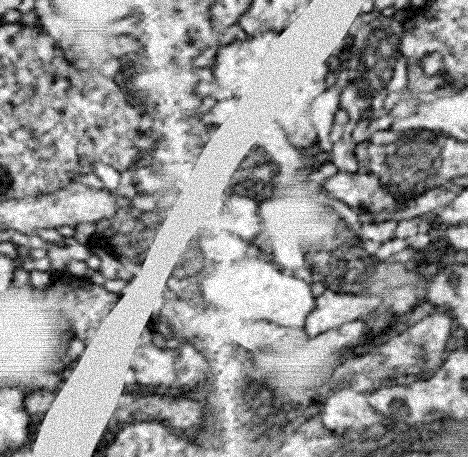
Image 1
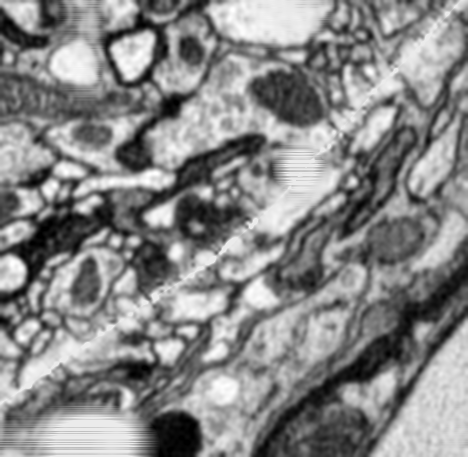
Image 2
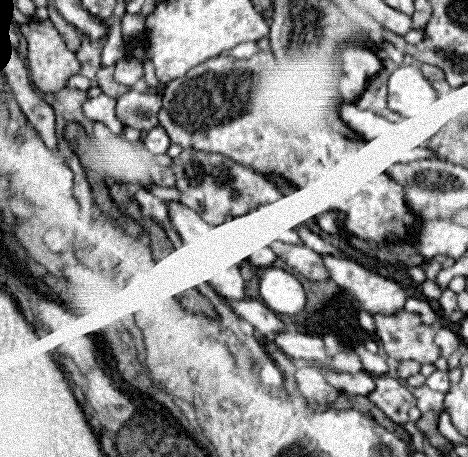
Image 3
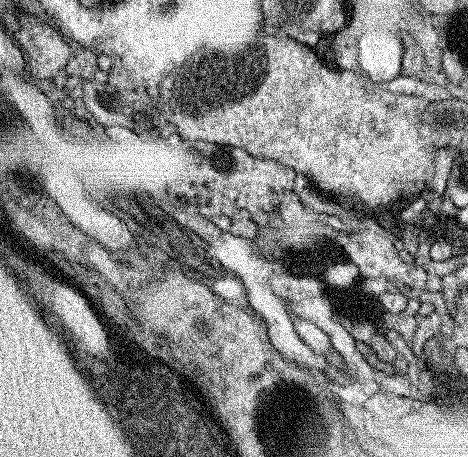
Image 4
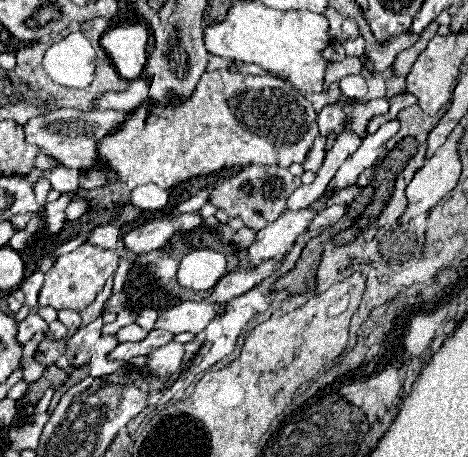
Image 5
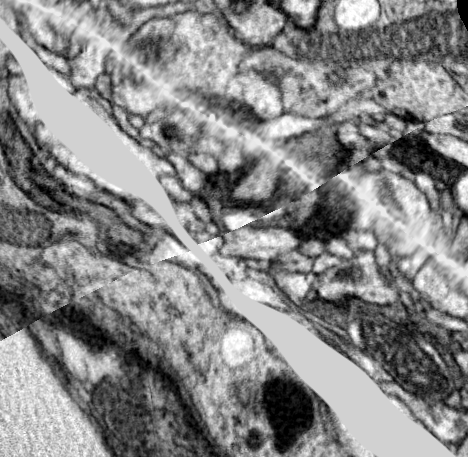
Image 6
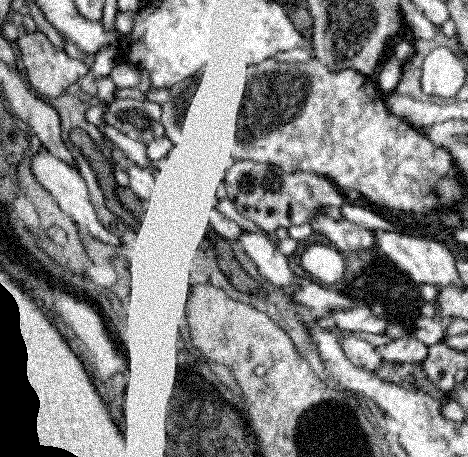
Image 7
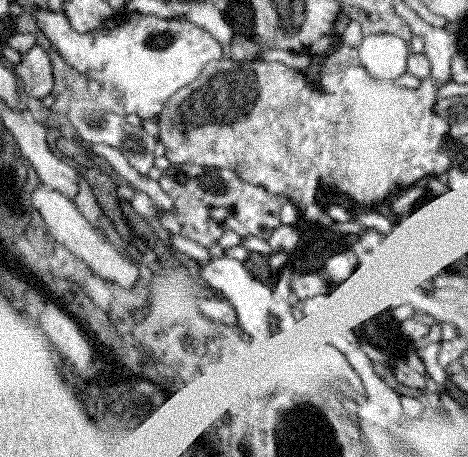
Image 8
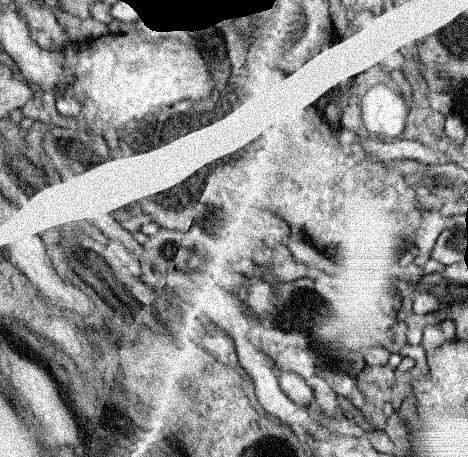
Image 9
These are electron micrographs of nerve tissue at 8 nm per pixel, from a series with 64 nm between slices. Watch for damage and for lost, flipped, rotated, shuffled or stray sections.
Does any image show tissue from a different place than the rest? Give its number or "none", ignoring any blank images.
1

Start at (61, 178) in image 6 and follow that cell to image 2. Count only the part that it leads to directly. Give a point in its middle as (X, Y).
(334, 202)

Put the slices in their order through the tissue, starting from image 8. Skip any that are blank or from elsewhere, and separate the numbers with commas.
8, 4, 9, 7, 3, 5, 2, 6

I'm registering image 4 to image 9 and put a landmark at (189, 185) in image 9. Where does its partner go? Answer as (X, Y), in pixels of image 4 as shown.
(206, 93)

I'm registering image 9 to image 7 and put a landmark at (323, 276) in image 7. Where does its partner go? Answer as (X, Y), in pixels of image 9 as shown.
(257, 309)

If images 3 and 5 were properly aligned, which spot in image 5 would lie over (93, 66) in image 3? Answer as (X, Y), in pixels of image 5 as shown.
(387, 83)

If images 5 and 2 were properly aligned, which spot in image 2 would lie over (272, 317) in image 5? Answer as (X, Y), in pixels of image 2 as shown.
(267, 312)

